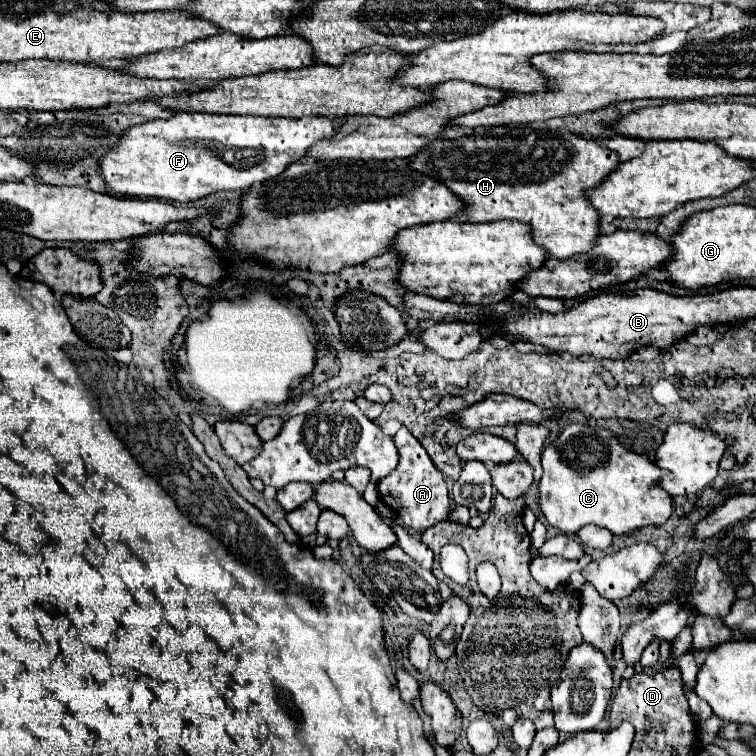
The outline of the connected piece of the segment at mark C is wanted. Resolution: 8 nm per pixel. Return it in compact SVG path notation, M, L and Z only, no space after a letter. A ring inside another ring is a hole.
M569 424L557 440L543 448L541 462L541 512L551 526L565 534L573 534L585 524L597 524L611 534L629 534L643 526L661 526L673 512L669 492L657 484L661 480L661 468L647 456L627 450L607 428ZM583 460L607 460L607 464L583 470Z

